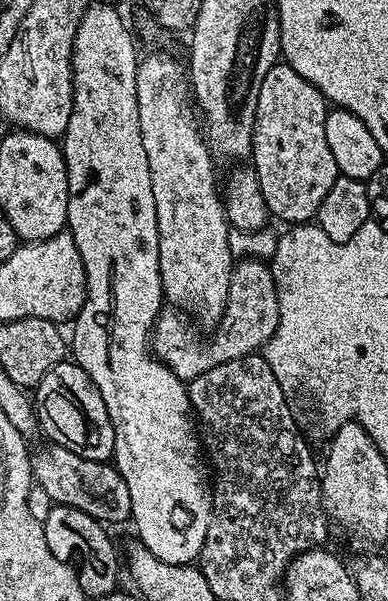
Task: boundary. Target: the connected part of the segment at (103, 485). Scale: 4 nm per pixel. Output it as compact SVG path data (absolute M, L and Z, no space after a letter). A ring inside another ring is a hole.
M52 442L44 443L37 449L32 449L29 469L32 472L33 484L45 490L53 504L83 510L83 514L91 514L91 518L106 526L121 524L130 519L132 508L127 485L112 463L79 458L79 454L71 454L71 450L63 446Z

